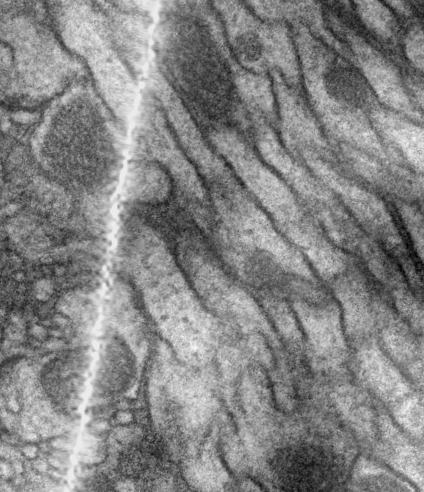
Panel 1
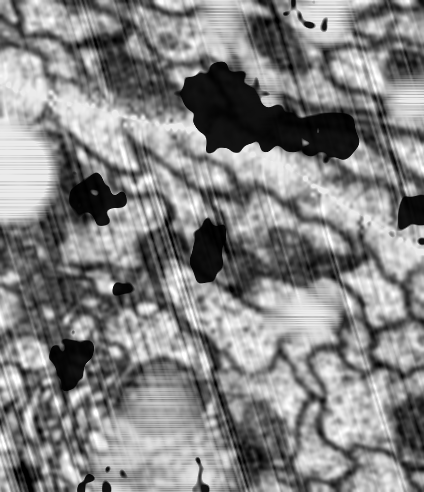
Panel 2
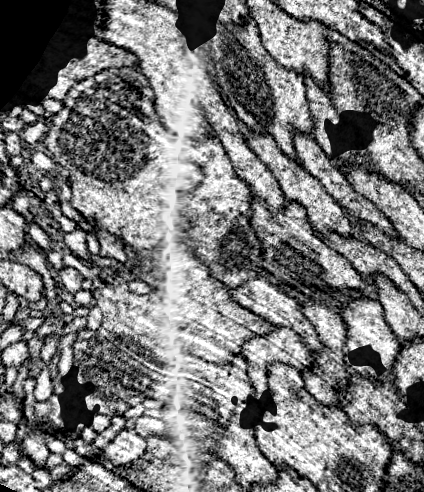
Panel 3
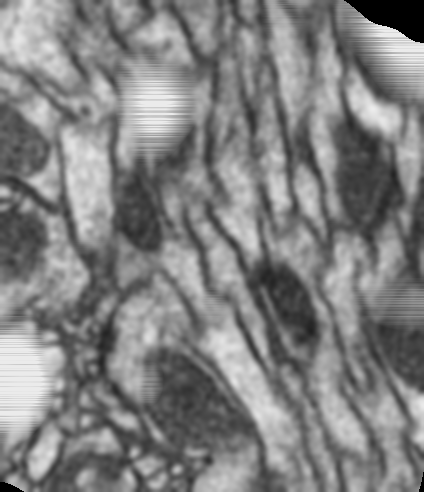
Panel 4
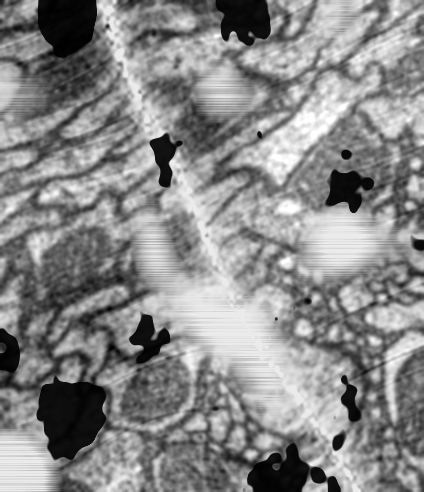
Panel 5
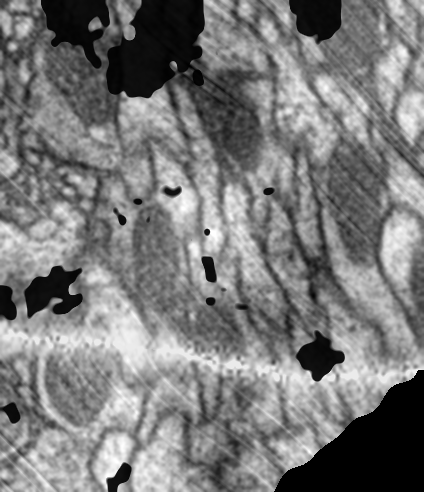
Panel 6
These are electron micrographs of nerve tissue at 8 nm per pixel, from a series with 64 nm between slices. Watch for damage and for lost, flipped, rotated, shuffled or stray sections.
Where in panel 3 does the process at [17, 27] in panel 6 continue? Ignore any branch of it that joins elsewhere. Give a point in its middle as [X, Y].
[13, 142]

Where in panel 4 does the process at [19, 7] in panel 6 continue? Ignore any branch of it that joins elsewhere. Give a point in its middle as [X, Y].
[155, 482]

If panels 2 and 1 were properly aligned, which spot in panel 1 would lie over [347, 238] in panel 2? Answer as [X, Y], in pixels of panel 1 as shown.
[323, 289]

